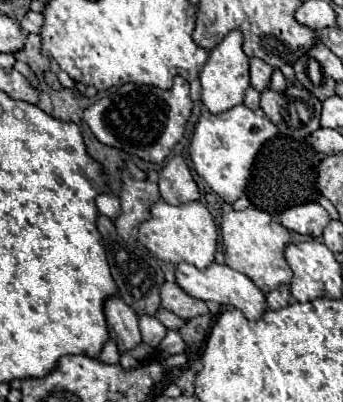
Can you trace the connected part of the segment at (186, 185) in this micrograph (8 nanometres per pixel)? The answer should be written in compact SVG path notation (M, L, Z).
M173 156L159 172L159 190L161 198L173 206L199 200L199 188L181 156Z

